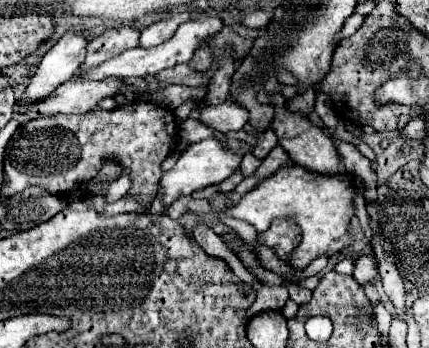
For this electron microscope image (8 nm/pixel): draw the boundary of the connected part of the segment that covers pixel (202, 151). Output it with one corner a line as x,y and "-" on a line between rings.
205,139
205,141
189,145
183,151
183,155
179,157
179,161
175,163
175,167
161,173
161,179
159,179
159,189
163,191
161,203
165,207
169,207
179,197
185,197
185,195
191,195
197,189
205,189
209,185
221,183
227,175
231,175
239,167
241,157
247,151
251,151
251,147
247,143
241,143
241,141
235,141
235,139
229,141
227,147
223,147
217,139

